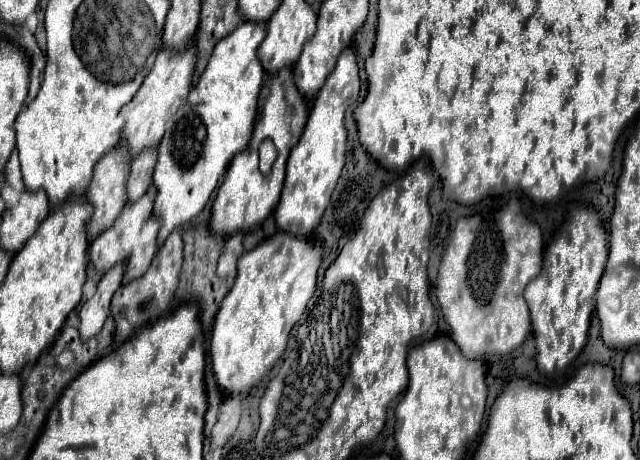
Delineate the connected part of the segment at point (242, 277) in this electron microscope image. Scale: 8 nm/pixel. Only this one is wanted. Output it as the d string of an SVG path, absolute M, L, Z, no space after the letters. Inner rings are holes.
M283 232L241 256L239 276L217 312L211 338L213 374L225 394L249 394L283 356L289 332L315 292L321 256L319 244Z

